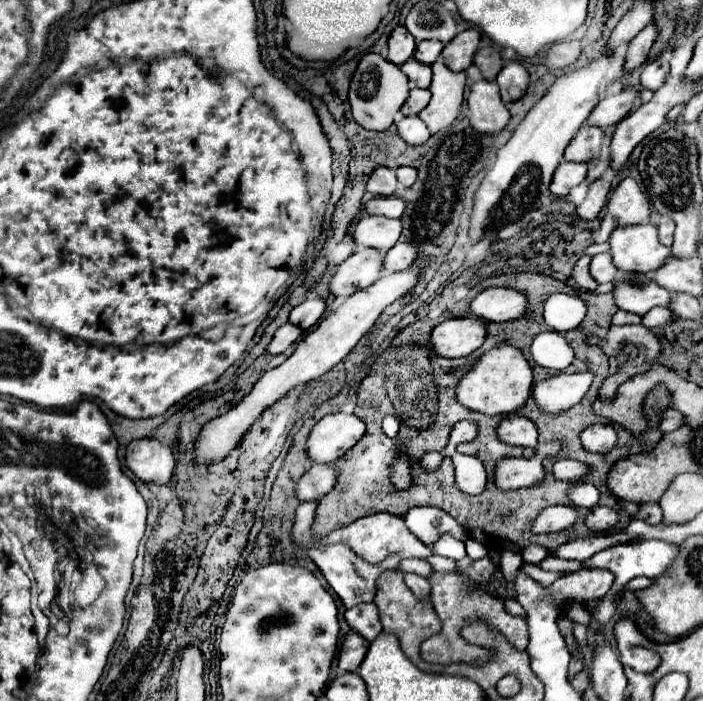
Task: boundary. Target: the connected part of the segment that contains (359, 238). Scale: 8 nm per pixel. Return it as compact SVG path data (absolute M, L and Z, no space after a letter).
M362 217L352 233L354 243L362 247L372 247L378 251L388 251L396 245L402 233L400 219L388 217Z

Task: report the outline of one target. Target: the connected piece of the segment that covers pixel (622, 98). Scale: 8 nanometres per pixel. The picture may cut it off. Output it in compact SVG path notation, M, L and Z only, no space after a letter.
M628 87L628 89L624 89L618 95L602 99L592 109L592 113L590 113L590 117L588 117L586 123L594 125L594 127L616 125L618 121L622 121L630 113L630 109L634 107L634 103L638 103L638 91L634 87Z

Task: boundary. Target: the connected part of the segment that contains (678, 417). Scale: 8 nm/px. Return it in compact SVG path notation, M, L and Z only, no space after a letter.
M666 409L666 411L662 413L660 427L662 427L664 433L670 433L670 431L680 429L684 423L686 423L686 419L684 419L684 415L682 415L680 411L676 411L676 409Z

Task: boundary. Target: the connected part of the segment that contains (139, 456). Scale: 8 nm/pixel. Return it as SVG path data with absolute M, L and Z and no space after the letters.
M144 437L128 443L126 465L144 483L166 485L172 479L176 461L170 447L162 445L158 439Z

